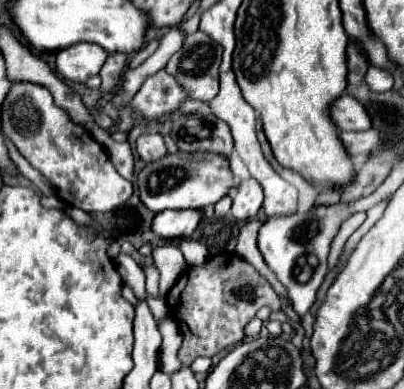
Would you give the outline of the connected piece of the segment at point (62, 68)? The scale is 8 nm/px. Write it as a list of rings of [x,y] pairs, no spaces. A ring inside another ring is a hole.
[[[77,44],[57,52],[57,70],[63,78],[73,82],[85,82],[99,74],[107,54],[97,44]]]

